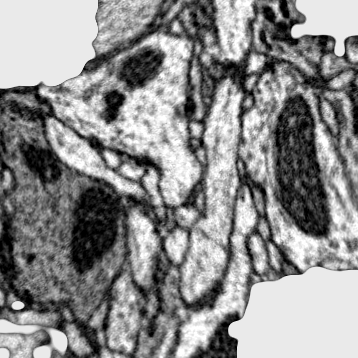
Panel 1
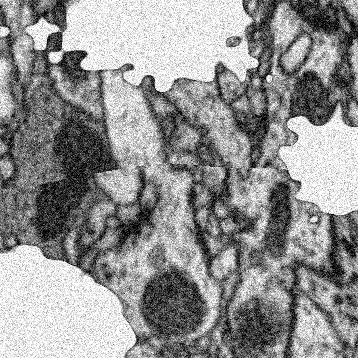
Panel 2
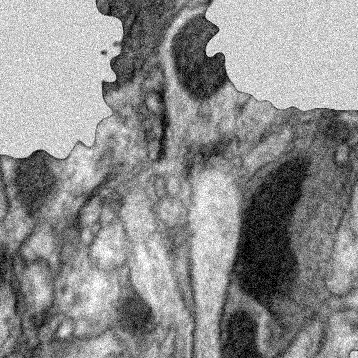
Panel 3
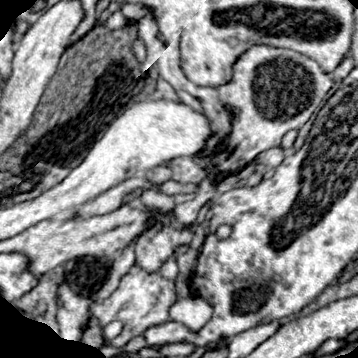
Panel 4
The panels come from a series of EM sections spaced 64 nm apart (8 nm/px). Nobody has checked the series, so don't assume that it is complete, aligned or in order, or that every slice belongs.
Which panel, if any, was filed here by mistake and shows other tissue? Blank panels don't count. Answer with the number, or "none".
none

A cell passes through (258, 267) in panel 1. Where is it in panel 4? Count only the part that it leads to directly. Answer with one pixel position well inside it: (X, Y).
(151, 248)

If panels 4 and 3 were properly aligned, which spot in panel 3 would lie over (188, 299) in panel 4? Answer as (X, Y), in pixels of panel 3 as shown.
(58, 233)

